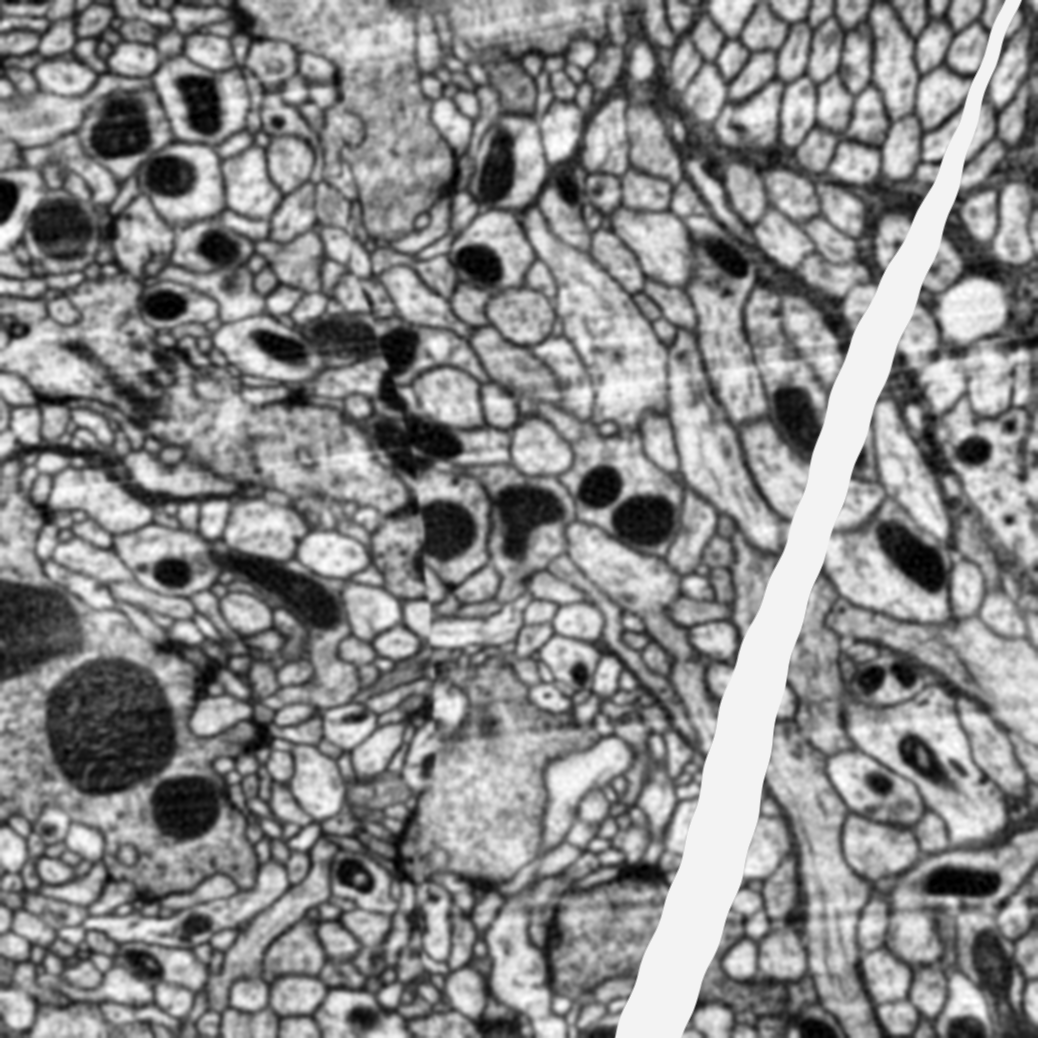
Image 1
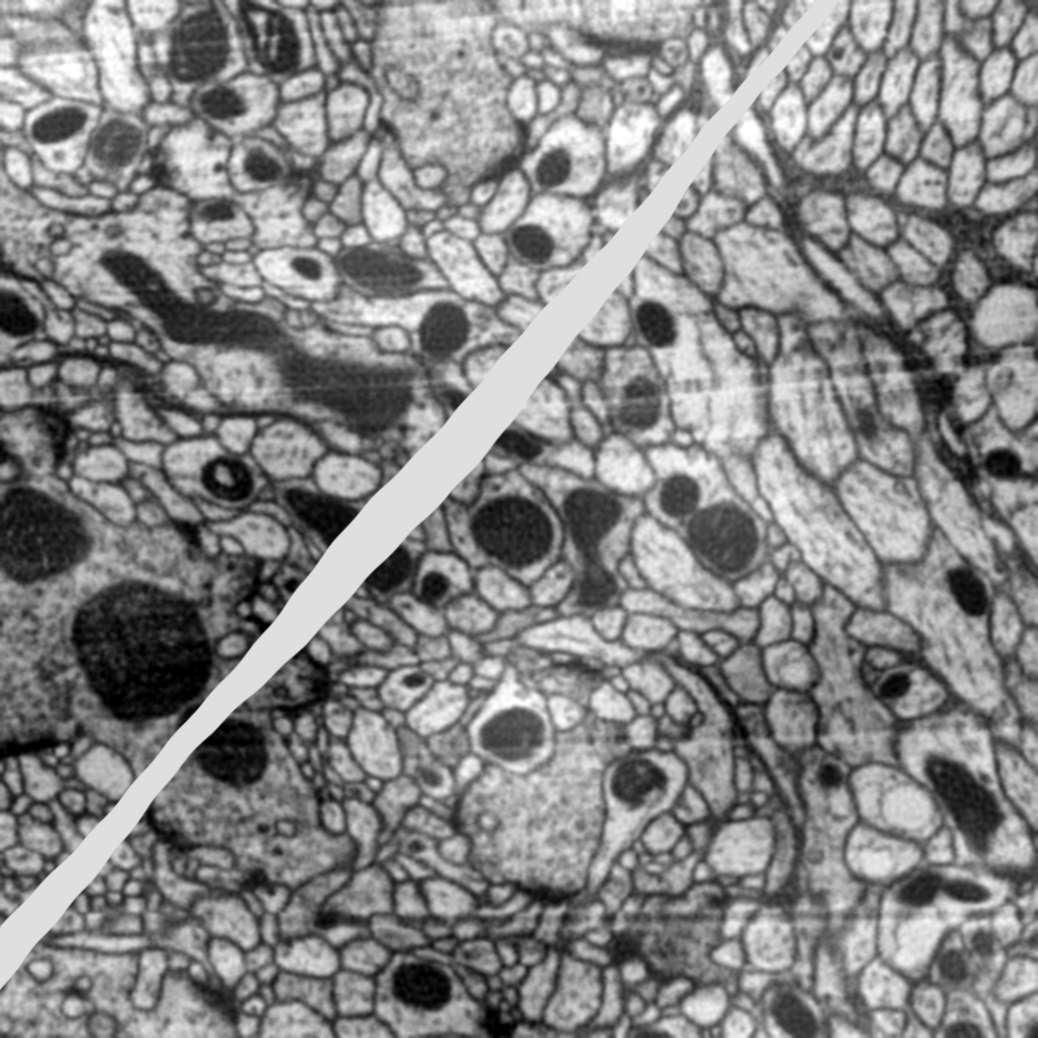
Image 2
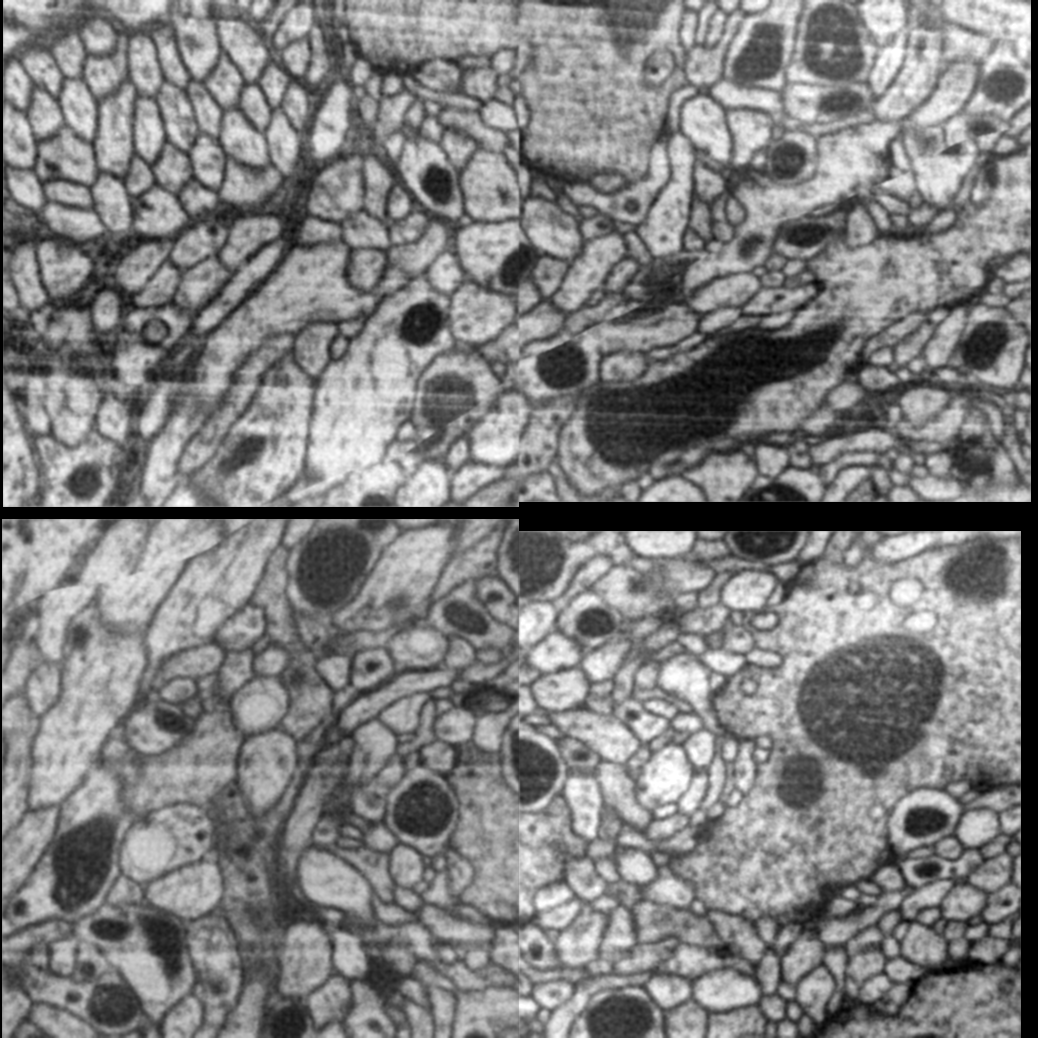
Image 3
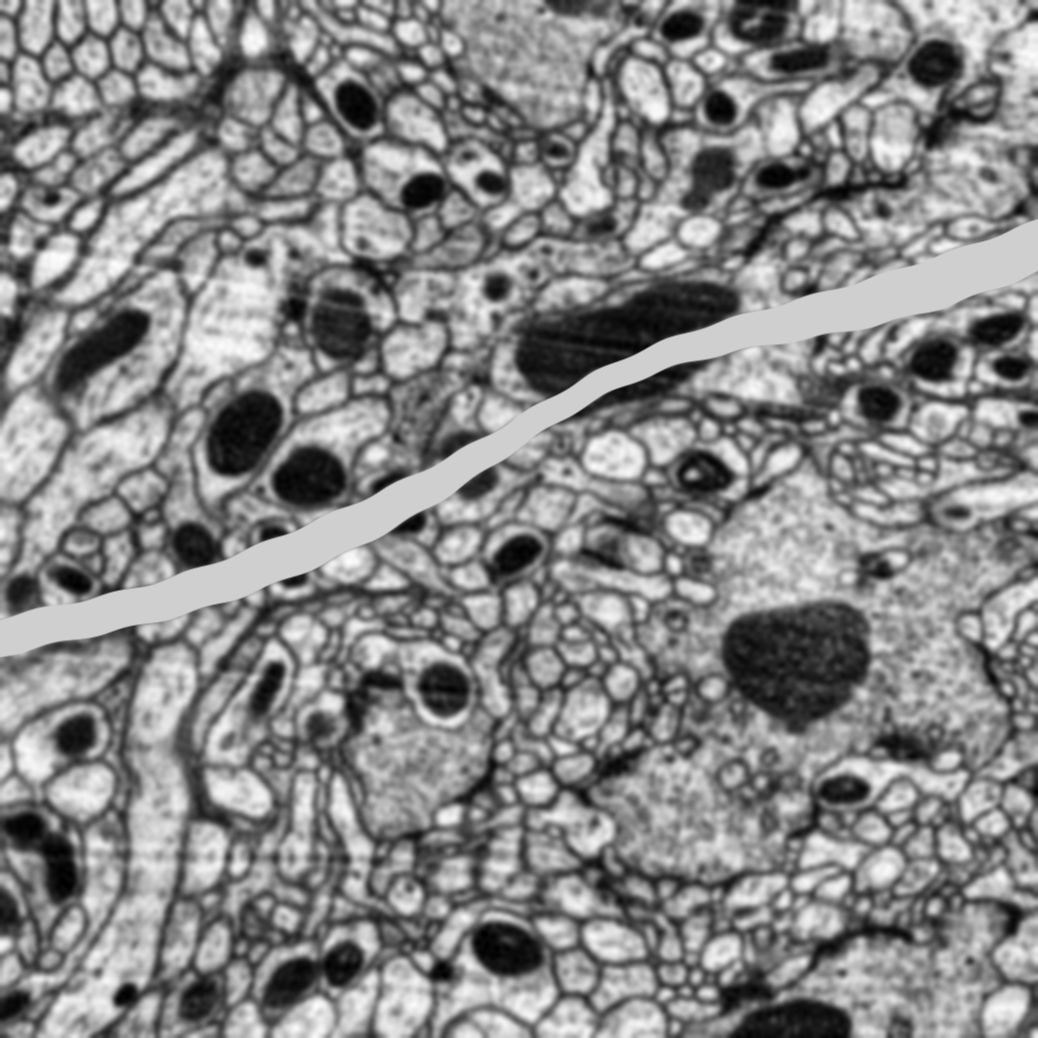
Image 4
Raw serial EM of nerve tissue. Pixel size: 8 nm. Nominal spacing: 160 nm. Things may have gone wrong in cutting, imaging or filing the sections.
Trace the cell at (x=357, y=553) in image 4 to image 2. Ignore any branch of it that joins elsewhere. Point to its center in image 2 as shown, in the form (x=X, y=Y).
(x=645, y=633)

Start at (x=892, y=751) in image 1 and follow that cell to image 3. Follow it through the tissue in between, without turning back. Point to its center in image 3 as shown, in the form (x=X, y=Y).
(x=71, y=880)

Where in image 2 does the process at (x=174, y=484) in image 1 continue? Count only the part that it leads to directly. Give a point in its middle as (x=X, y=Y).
(x=131, y=352)

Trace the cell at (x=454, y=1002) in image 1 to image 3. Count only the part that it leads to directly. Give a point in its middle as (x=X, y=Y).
(x=480, y=1016)

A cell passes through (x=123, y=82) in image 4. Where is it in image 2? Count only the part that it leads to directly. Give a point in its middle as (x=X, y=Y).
(x=883, y=176)

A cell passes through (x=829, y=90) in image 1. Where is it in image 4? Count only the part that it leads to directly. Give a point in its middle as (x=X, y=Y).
(x=90, y=58)

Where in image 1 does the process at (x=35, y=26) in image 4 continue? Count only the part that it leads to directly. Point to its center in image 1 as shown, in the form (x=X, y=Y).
(x=895, y=73)

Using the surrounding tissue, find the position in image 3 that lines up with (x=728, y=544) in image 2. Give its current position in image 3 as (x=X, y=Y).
(x=329, y=570)

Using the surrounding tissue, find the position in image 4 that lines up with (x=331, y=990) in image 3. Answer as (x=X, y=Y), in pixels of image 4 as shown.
(x=215, y=903)

